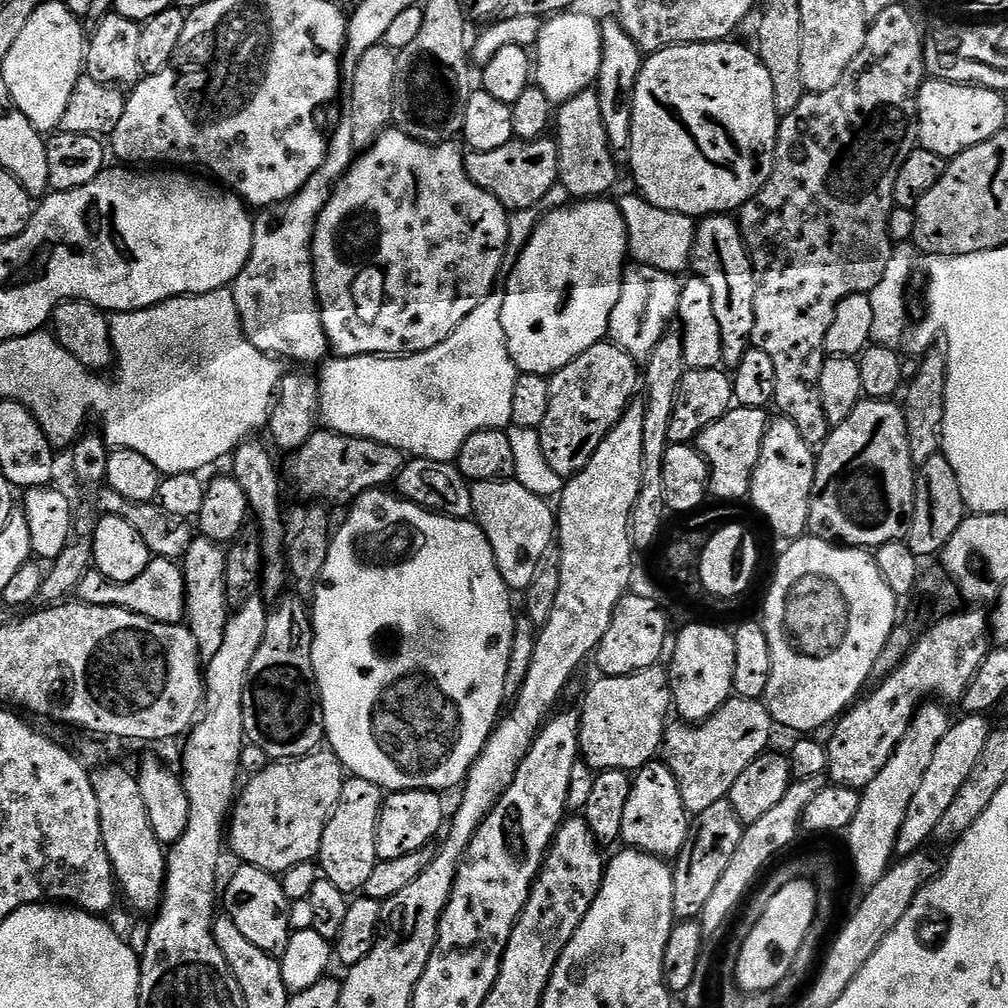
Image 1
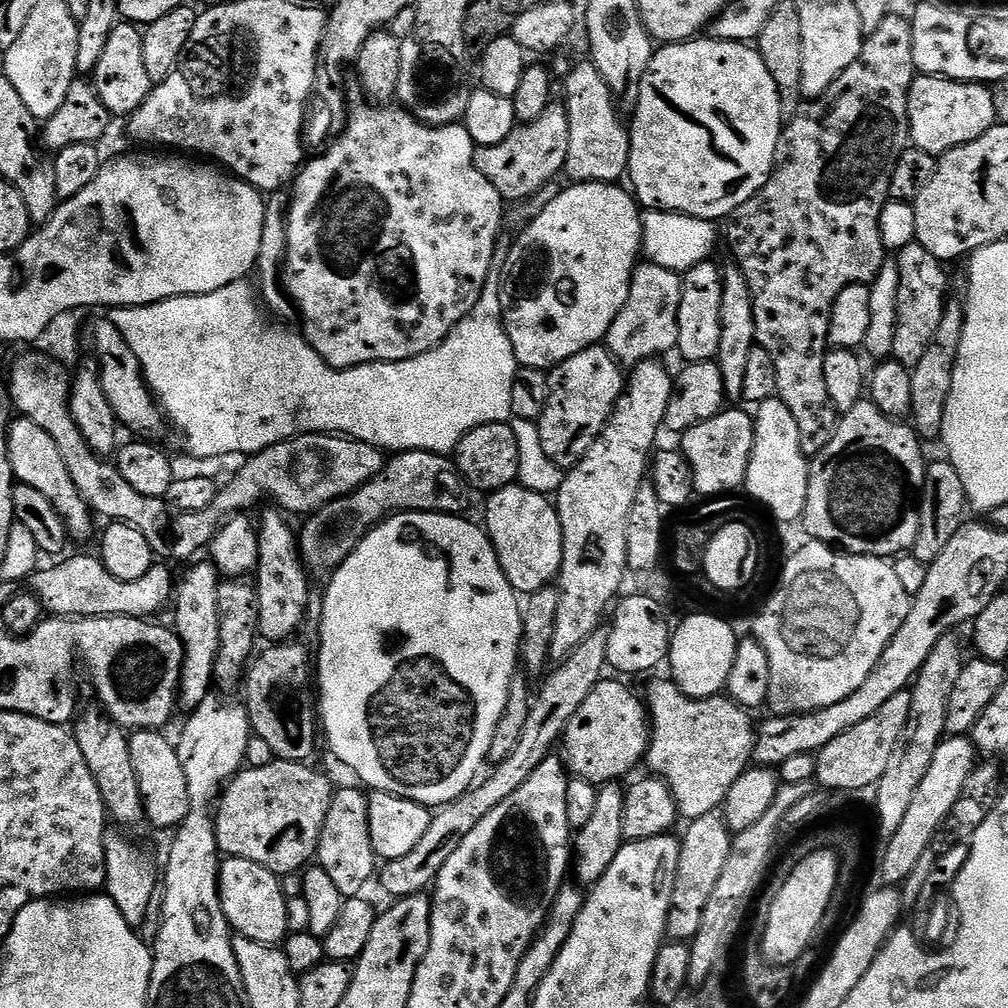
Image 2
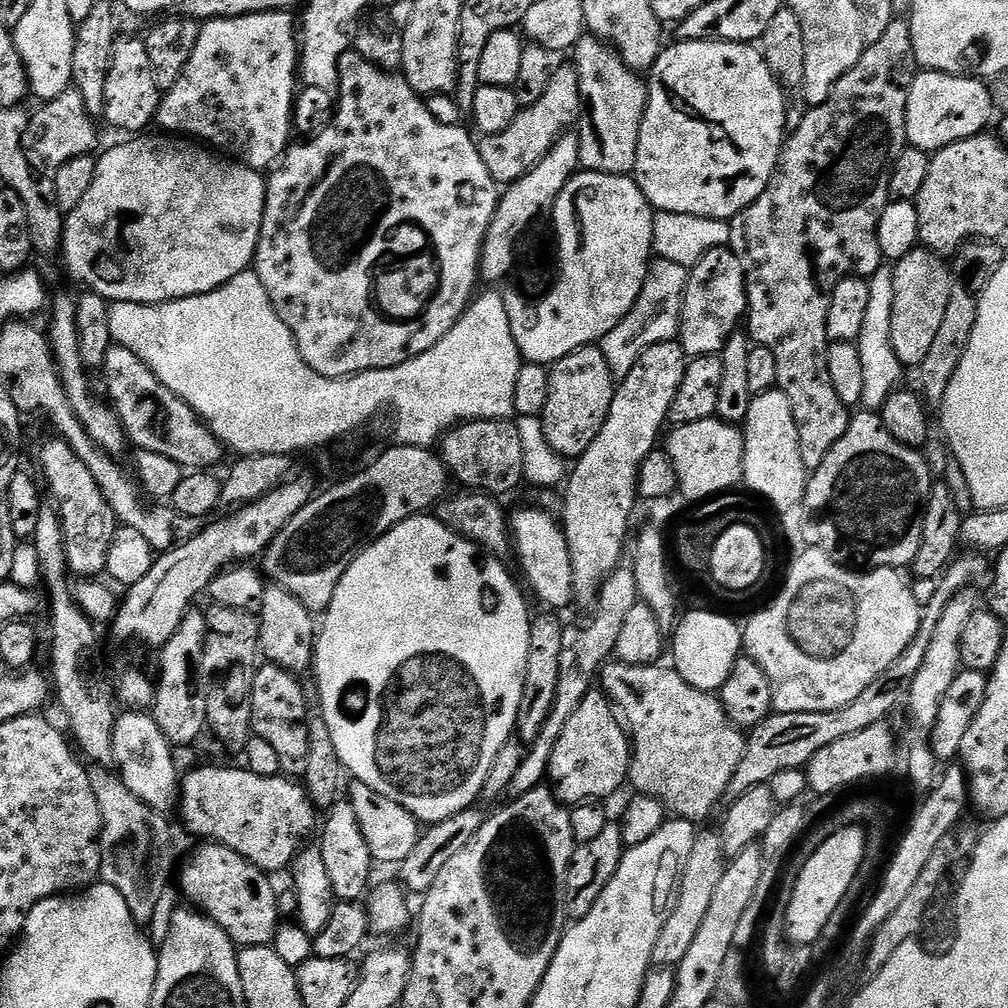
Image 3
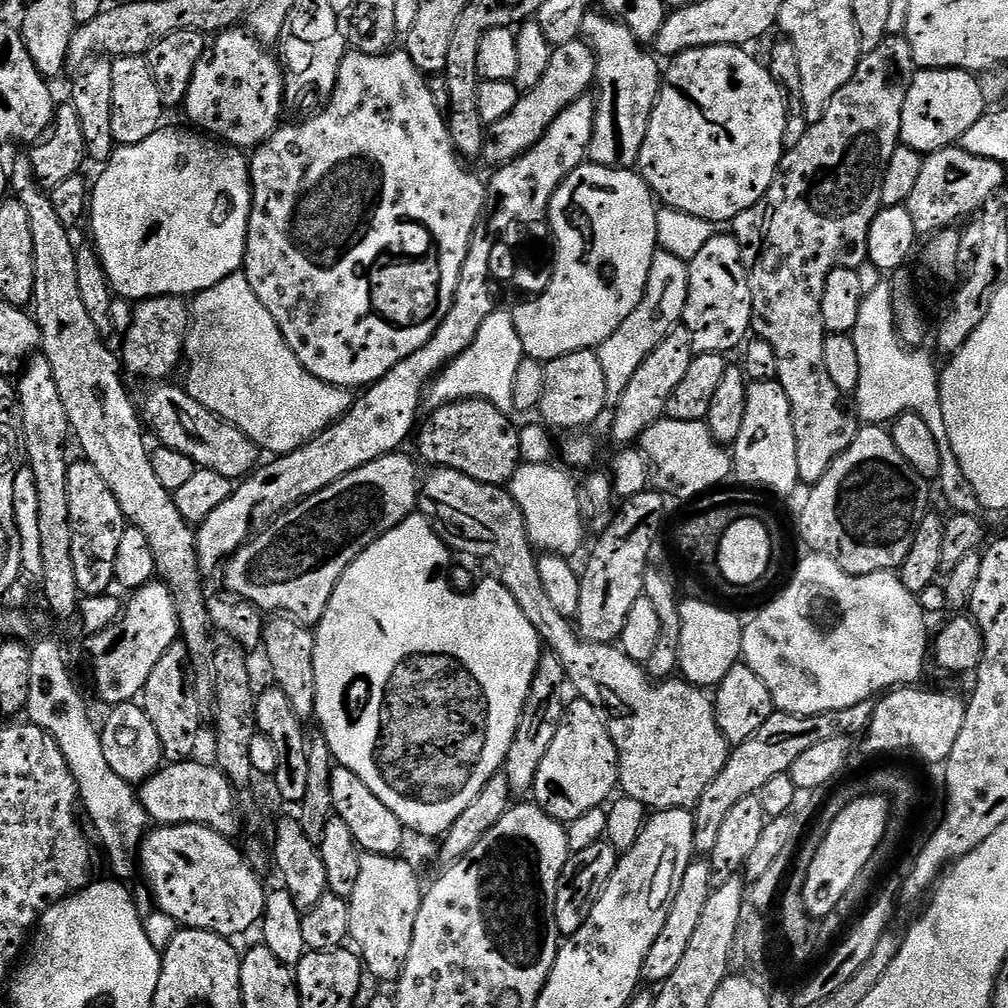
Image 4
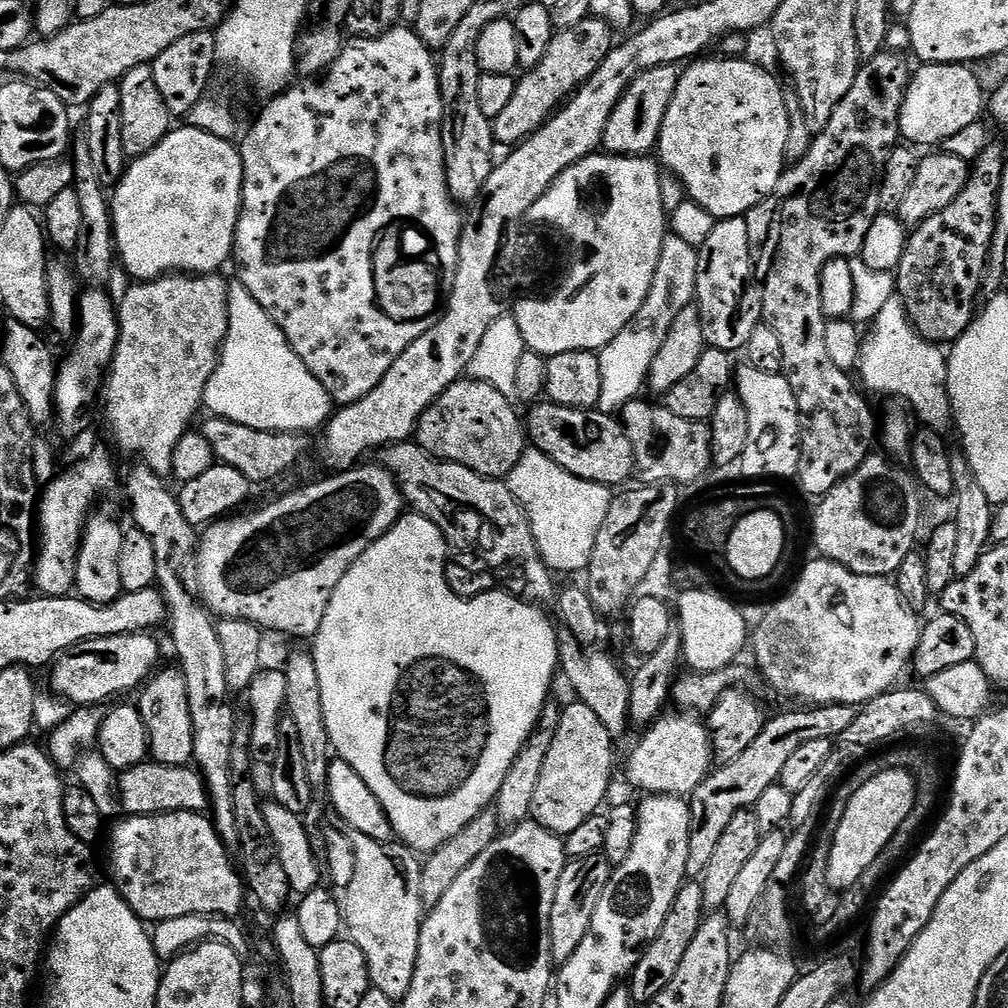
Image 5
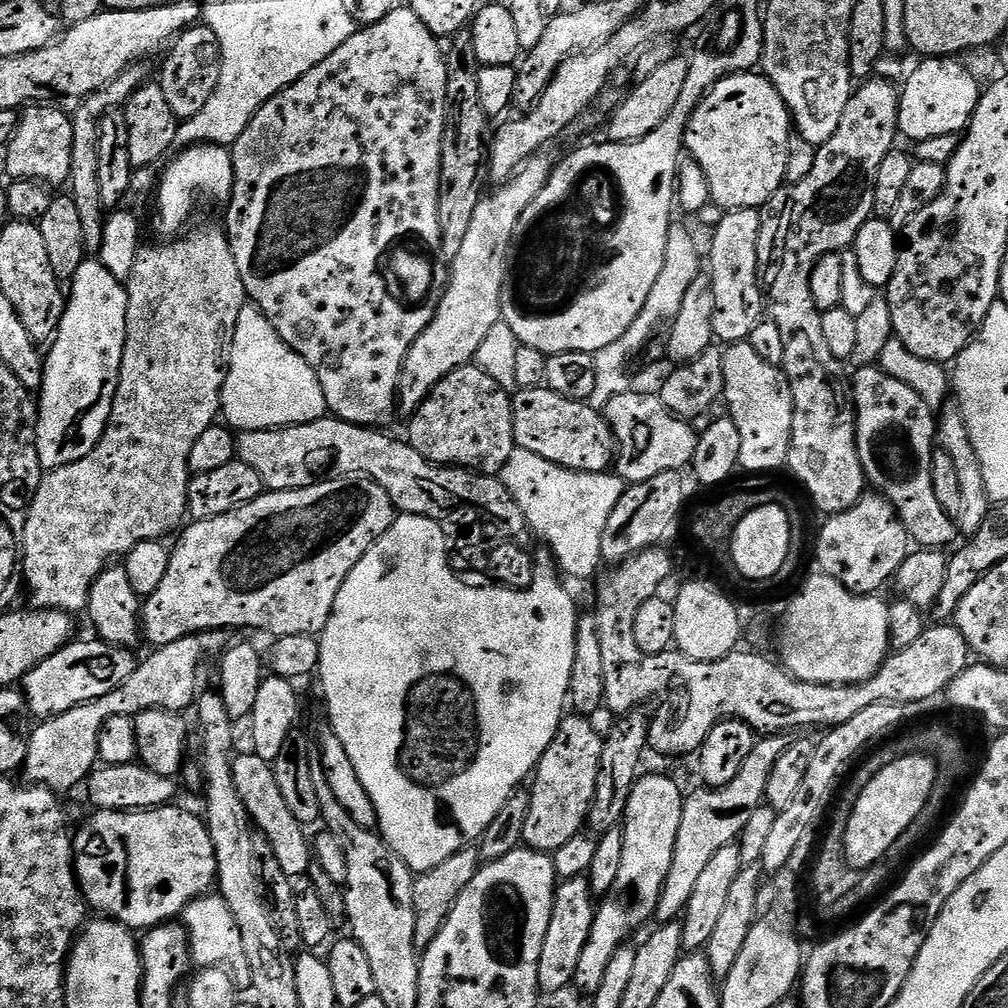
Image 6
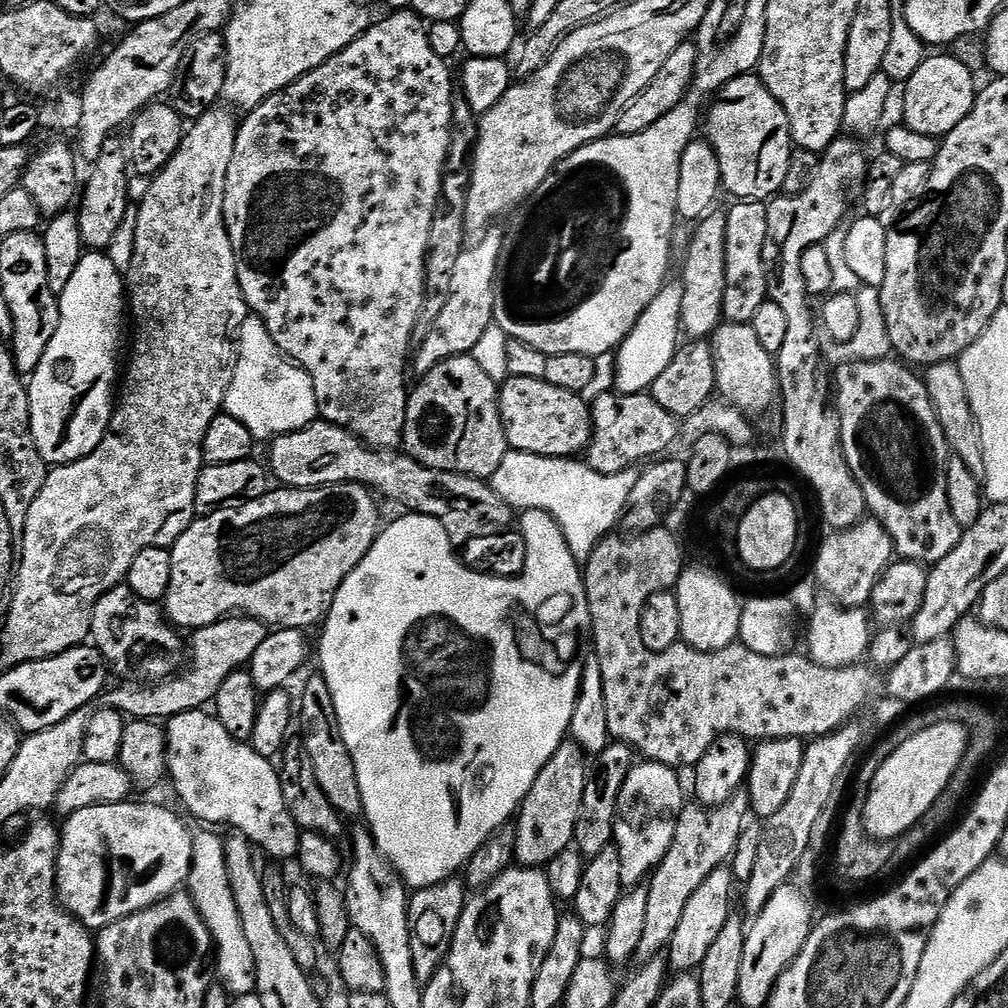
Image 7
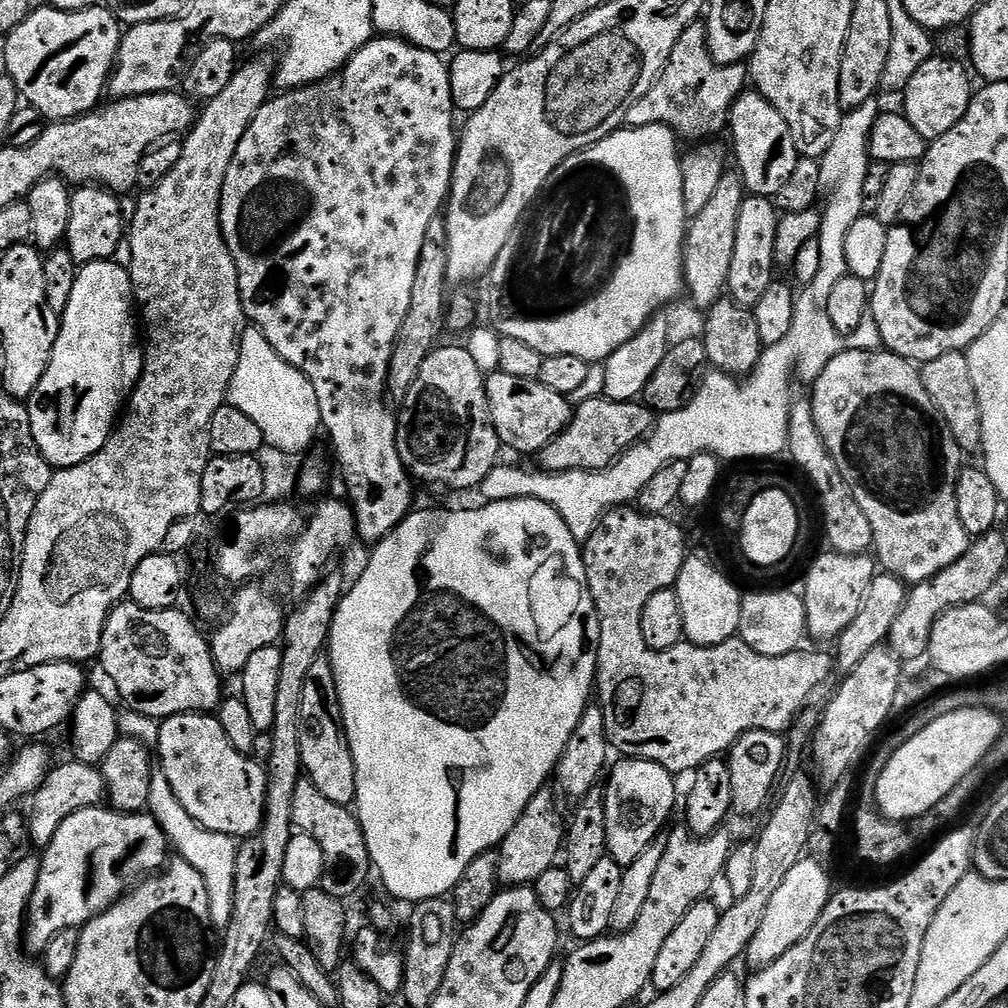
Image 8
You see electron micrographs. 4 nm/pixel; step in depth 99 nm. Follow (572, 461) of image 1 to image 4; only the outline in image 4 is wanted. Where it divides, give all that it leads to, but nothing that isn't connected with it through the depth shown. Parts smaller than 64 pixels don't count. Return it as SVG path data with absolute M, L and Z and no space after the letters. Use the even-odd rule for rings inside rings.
M583 348L570 354L562 354L558 358L544 364L546 370L546 386L542 393L542 402L538 409L538 416L549 429L564 428L563 430L584 430L604 412L604 407L610 404L606 390L606 374L602 371L599 351Z

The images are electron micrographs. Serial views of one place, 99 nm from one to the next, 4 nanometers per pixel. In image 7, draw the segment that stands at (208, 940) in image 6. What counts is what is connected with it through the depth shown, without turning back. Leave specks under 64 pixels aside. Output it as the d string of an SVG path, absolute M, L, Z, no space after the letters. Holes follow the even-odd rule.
M197 831L192 837L192 869L188 875L186 891L212 935L214 968L215 971L216 968L220 971L219 983L237 997L250 996L256 991L254 950L250 950L250 942L246 942L246 934L242 931L242 918L238 918L238 905L234 903L234 890L230 890L224 840L212 833L215 831L204 831L208 832Z

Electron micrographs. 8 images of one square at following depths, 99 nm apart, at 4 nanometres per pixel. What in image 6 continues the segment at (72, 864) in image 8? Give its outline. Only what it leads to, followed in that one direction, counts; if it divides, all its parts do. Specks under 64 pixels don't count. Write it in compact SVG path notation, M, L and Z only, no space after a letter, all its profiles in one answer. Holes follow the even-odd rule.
M165 806L162 808L146 808L134 812L105 812L103 810L93 811L92 817L81 826L75 829L72 837L72 862L76 865L76 881L80 883L80 893L84 896L85 905L92 908L93 913L109 920L116 920L129 930L147 930L155 928L157 924L166 924L175 921L183 913L184 908L192 900L198 899L209 891L208 887L216 884L216 855L214 854L214 842L210 842L208 828L199 815L187 812L184 808L177 806Z

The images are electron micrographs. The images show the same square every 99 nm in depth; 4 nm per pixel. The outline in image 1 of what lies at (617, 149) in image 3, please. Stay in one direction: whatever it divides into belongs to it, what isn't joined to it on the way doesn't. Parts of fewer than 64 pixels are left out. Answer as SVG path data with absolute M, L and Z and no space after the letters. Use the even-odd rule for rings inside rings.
M595 90L574 94L555 109L554 139L558 150L558 183L566 188L569 197L576 200L607 197L616 184L618 157L612 153L610 138L606 138L606 126L602 123L602 110Z

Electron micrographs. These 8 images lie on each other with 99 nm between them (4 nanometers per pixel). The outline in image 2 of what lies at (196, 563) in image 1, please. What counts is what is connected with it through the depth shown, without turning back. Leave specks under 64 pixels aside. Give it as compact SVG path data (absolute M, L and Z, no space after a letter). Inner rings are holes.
M211 562L195 564L188 566L193 566L193 568L185 570L184 577L181 580L179 577L174 588L174 605L176 604L174 631L184 647L184 661L180 666L178 708L181 713L184 711L184 714L191 714L195 708L202 706L202 702L213 691L212 667L216 661L216 654L220 645L220 639L218 638L218 626L220 625L220 619L218 618L218 586L222 578Z

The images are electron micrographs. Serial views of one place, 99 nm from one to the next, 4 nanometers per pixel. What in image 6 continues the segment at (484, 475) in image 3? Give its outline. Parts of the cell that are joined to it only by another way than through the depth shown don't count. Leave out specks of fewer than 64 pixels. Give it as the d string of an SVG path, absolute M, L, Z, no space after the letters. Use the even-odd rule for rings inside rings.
M475 363L462 366L438 386L411 413L406 439L431 464L466 468L469 472L500 474L517 451L512 421L512 396Z

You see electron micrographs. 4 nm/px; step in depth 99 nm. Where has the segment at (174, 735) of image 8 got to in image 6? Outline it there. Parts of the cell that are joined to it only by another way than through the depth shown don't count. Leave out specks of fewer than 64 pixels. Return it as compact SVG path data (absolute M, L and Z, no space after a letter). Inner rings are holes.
M251 754L237 755L232 761L232 774L234 786L252 817L253 825L258 829L259 835L265 836L270 846L274 846L274 855L278 858L282 870L286 870L289 878L303 877L314 859L310 836L304 833L305 825L302 821L290 814L286 801L278 791L278 782L274 782L271 763Z

